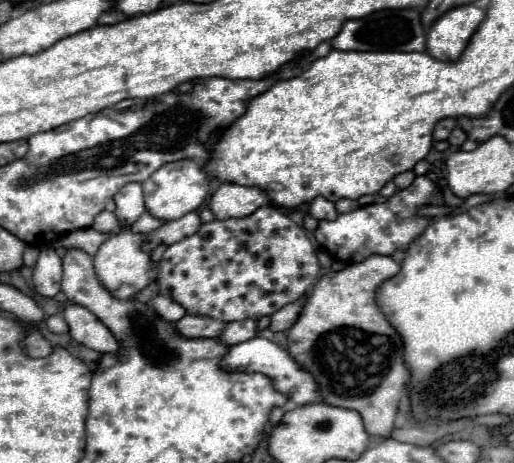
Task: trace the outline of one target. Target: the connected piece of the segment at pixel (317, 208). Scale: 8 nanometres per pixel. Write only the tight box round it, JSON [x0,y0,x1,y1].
[310,197,338,221]

